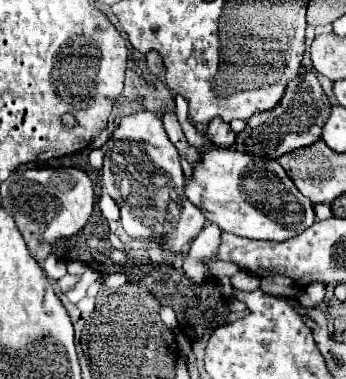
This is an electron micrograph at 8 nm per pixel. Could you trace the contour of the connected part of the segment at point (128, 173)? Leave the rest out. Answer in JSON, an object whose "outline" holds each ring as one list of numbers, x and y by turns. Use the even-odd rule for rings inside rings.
{"outline":[[136,111,124,117,104,143,104,169,102,183,106,191,114,197,122,211,122,227,126,233,136,233,140,237,158,237,164,247,168,247,166,263,174,261,174,251,182,251,204,227,202,211,188,201,184,195,184,173,180,167,180,153,168,139,162,119,154,111],[126,195,134,195,138,205,132,205]]}

